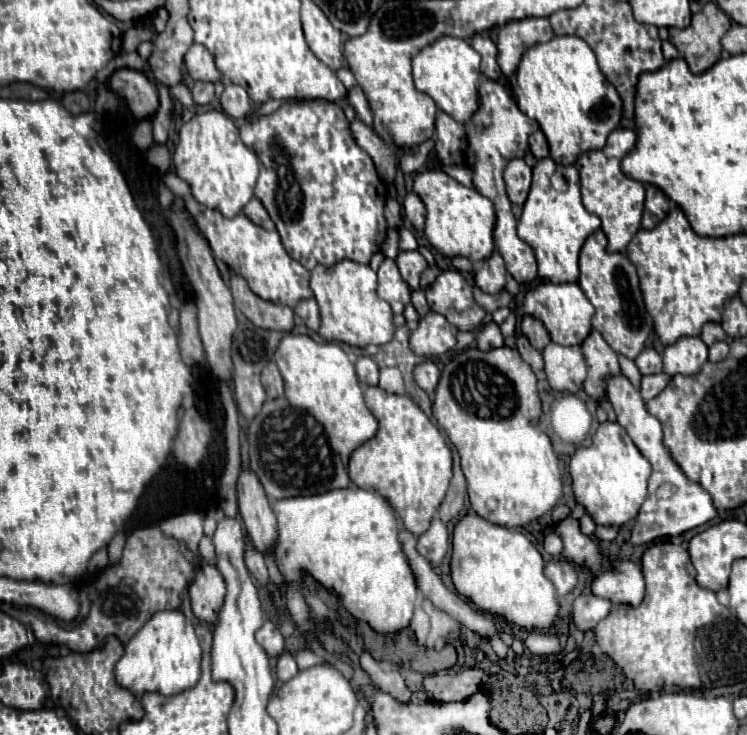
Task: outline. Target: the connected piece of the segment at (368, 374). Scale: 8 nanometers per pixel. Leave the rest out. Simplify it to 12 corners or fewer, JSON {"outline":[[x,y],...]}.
{"outline":[[358,357],[356,375],[362,385],[378,385],[378,365]]}

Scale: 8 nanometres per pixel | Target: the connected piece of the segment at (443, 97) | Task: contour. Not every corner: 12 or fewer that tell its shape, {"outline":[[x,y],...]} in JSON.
{"outline":[[456,37],[412,59],[416,89],[460,123],[478,109],[480,55]]}

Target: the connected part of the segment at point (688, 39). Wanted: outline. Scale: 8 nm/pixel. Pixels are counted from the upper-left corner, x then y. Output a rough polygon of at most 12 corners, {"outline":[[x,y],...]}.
{"outline":[[710,1],[670,43],[692,73],[720,59],[730,17]]}

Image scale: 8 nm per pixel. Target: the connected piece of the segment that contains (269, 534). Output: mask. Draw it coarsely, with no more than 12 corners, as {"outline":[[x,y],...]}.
{"outline":[[238,475],[238,509],[252,545],[272,551],[276,517],[258,475]]}

